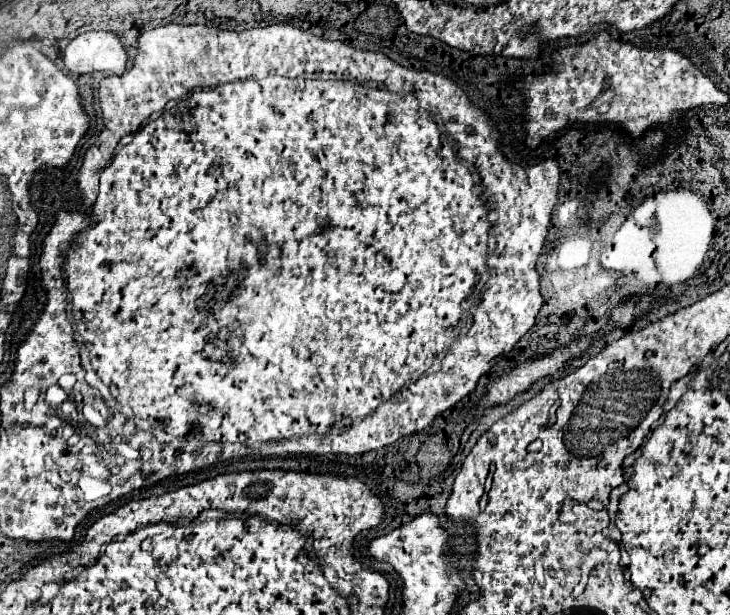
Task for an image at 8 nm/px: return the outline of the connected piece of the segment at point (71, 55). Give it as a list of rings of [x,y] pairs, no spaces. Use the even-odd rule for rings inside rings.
[[[95,30],[77,36],[65,50],[65,68],[73,74],[111,72],[123,74],[127,68],[127,50],[115,32]]]

